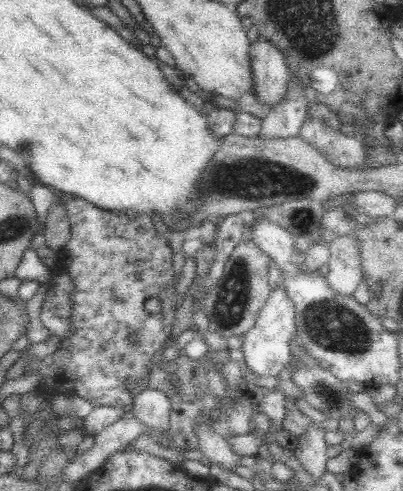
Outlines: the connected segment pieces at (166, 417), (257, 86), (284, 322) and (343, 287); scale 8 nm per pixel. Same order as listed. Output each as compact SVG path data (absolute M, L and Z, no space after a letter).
M142 390L132 398L130 411L140 422L153 432L164 432L170 426L170 399L161 390Z
M259 37L249 45L249 57L254 77L254 96L258 103L280 104L290 76L285 56L272 41Z
M281 277L276 288L271 289L268 300L261 308L256 322L244 336L241 350L248 368L264 377L278 377L279 372L290 361L290 338L293 338L295 329L294 301L288 297L286 287Z
M352 232L334 238L329 244L329 252L326 282L336 294L350 297L363 279L358 239L354 239Z

